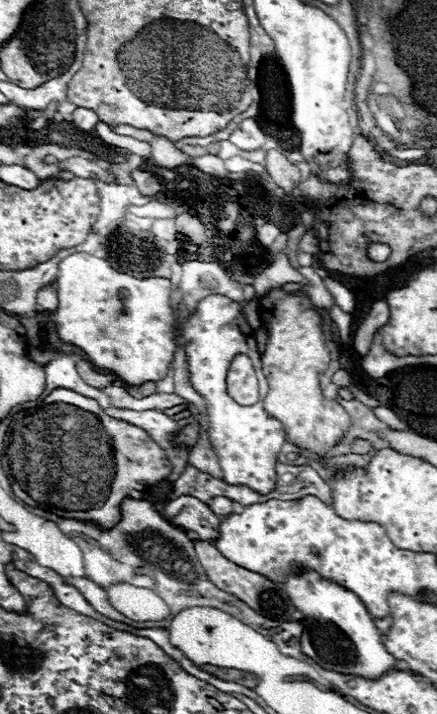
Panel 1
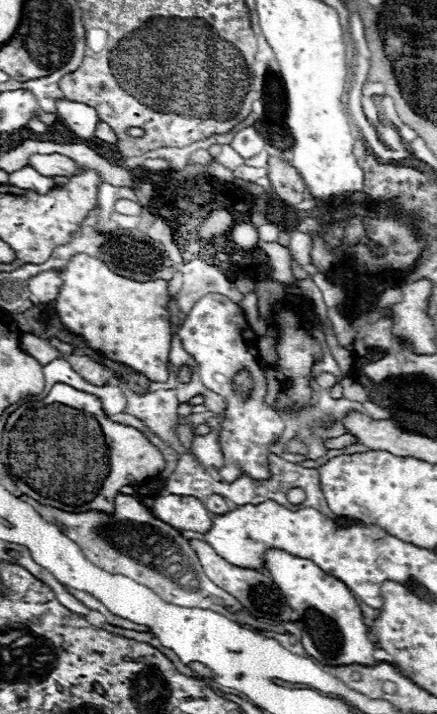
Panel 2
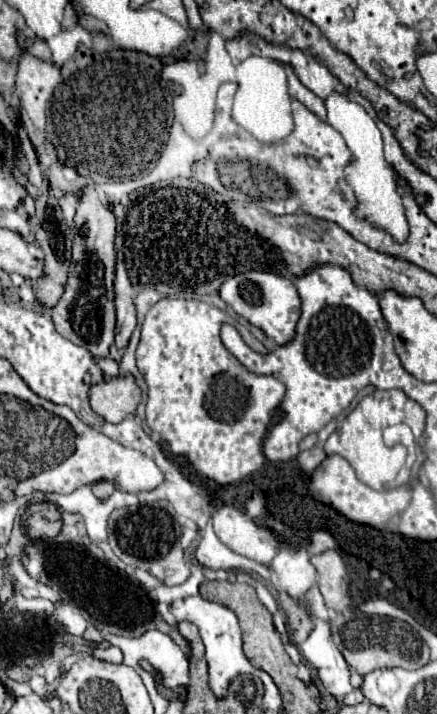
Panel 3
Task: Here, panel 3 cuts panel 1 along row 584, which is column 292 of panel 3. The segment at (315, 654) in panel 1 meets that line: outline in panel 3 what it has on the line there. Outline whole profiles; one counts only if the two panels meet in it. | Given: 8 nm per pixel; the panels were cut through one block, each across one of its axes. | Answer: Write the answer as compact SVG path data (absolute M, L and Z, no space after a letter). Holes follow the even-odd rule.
M246 272L232 276L220 288L220 298L234 308L234 312L246 318L252 326L260 328L268 338L272 338L278 346L288 344L296 334L296 324L300 318L300 296L296 286L282 276L272 272Z

